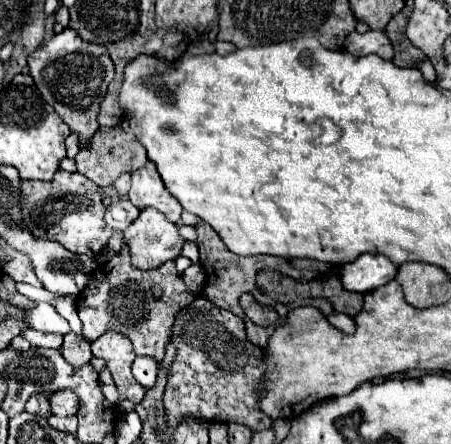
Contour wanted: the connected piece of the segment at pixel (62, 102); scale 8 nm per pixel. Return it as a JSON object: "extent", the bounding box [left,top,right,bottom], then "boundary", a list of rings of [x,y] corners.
{"extent":[29,28,113,142],"boundary":[[[65,28],[61,34],[55,34],[49,42],[29,54],[29,70],[43,100],[57,110],[61,120],[73,132],[79,132],[81,142],[97,132],[99,106],[113,78],[113,62],[107,48],[101,48],[99,44],[89,44],[81,40],[81,36],[73,32],[73,28]]]}

